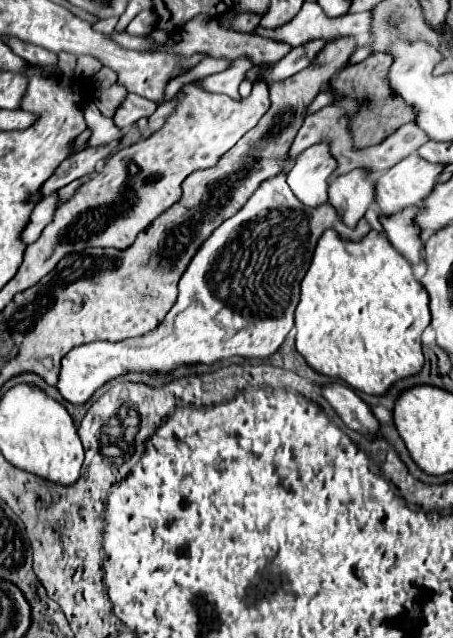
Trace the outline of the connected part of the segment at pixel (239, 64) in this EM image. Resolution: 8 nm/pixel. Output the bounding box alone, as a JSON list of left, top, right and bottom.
[202,58,254,100]

